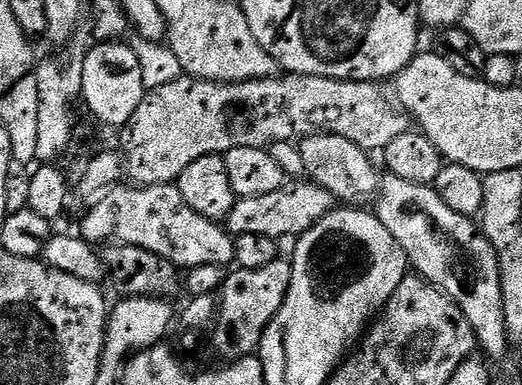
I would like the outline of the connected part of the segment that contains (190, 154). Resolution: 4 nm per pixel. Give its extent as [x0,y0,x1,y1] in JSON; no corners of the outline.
[120,73,410,186]

